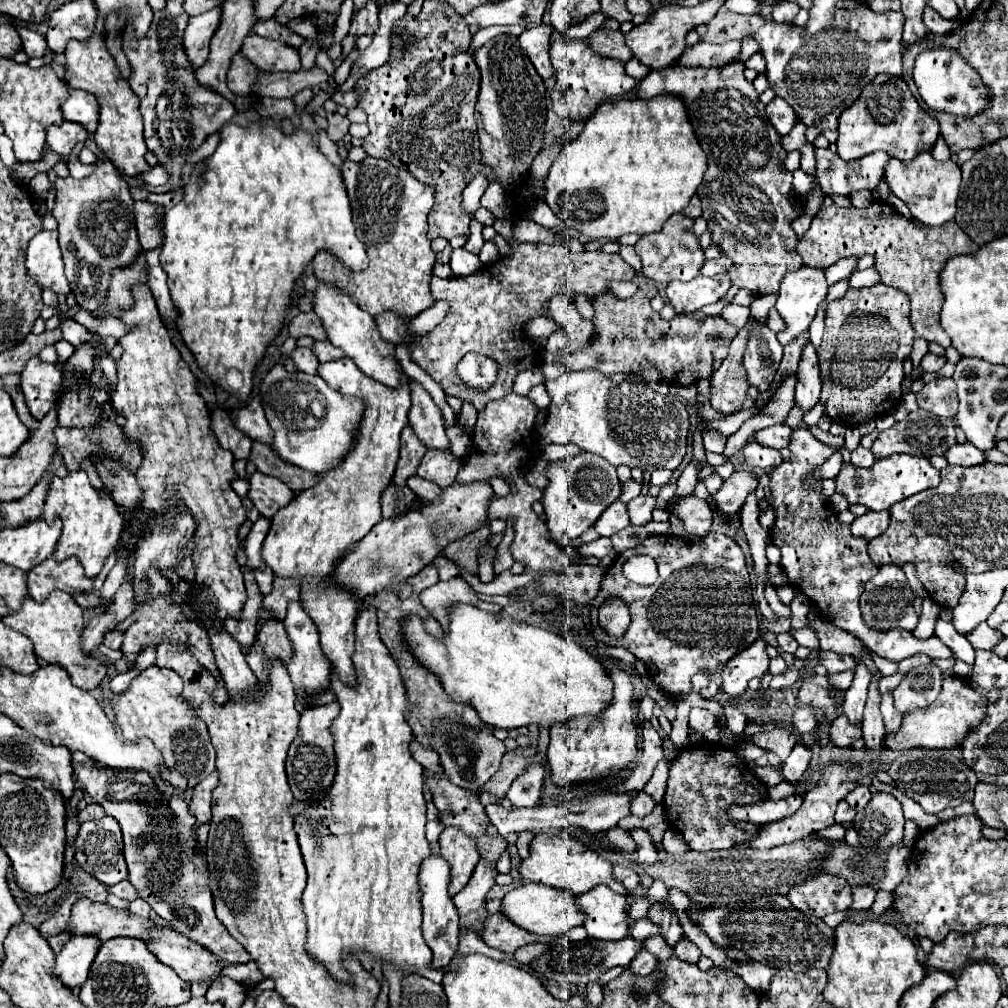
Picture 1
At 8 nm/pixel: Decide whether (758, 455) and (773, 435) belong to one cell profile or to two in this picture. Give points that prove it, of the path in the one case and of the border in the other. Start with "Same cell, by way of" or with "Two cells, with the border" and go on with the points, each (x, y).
Two cells, with the border (752, 438), (758, 444), (761, 444), (766, 448), (773, 448), (774, 450), (780, 451)

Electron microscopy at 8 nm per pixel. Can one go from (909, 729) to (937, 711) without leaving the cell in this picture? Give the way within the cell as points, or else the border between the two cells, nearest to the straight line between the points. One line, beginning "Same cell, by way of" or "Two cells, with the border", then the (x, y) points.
Same cell, by way of (923, 723)

